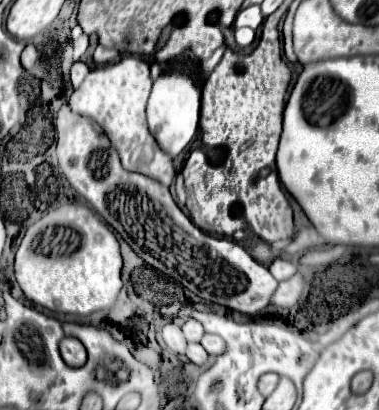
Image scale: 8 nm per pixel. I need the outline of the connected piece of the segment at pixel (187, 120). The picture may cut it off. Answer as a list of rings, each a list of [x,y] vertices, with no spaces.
[[[167,73],[153,83],[153,91],[147,103],[147,121],[149,131],[157,139],[157,145],[165,149],[167,155],[177,157],[193,141],[199,123],[199,103],[201,103],[199,87],[191,77],[183,73]]]

